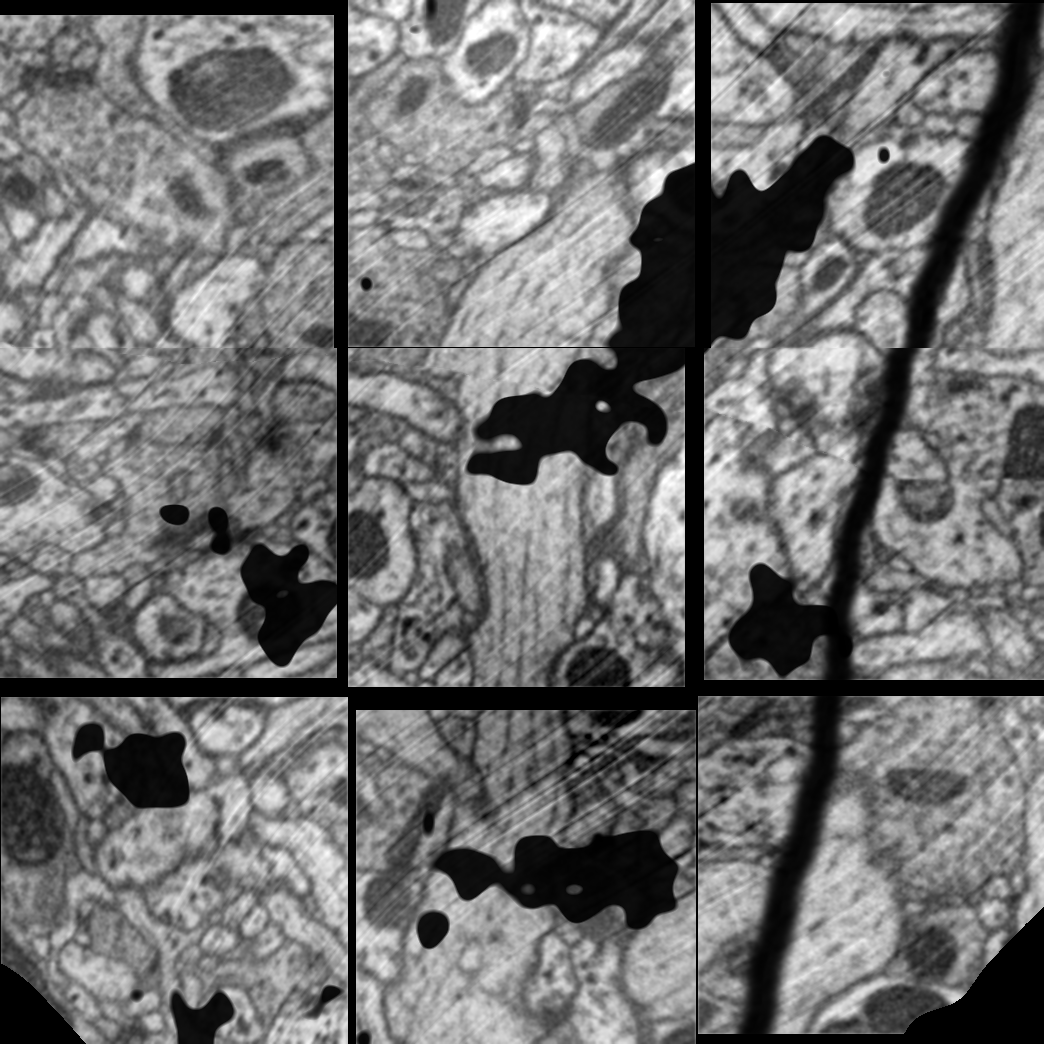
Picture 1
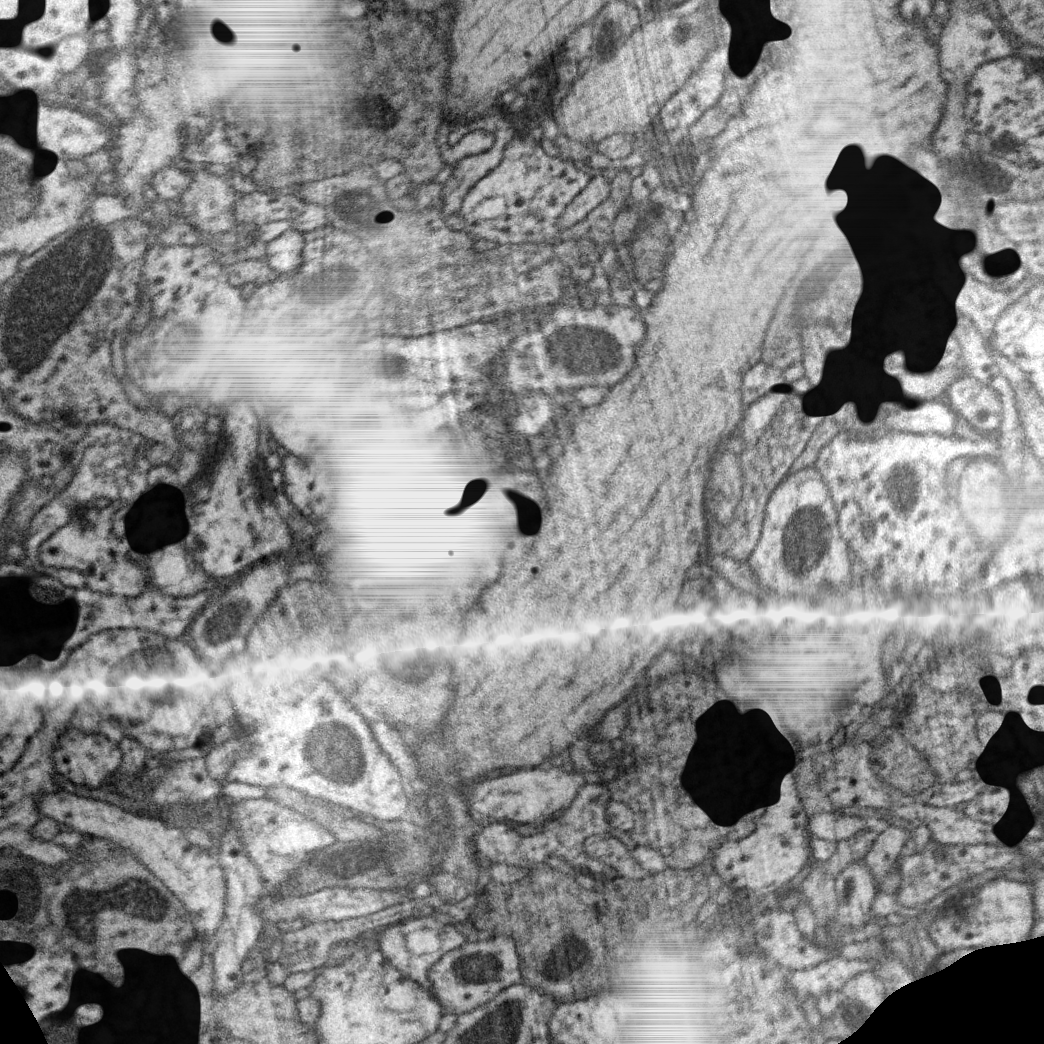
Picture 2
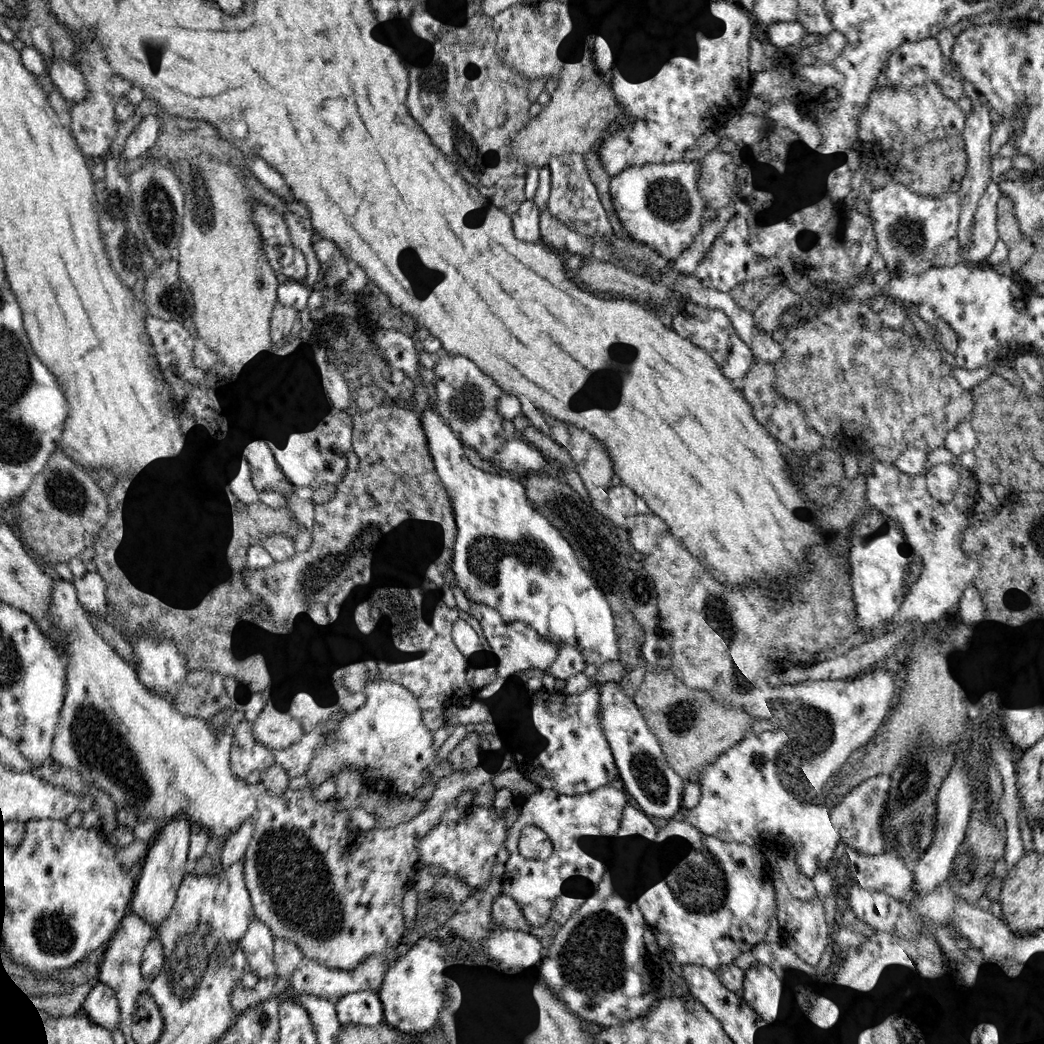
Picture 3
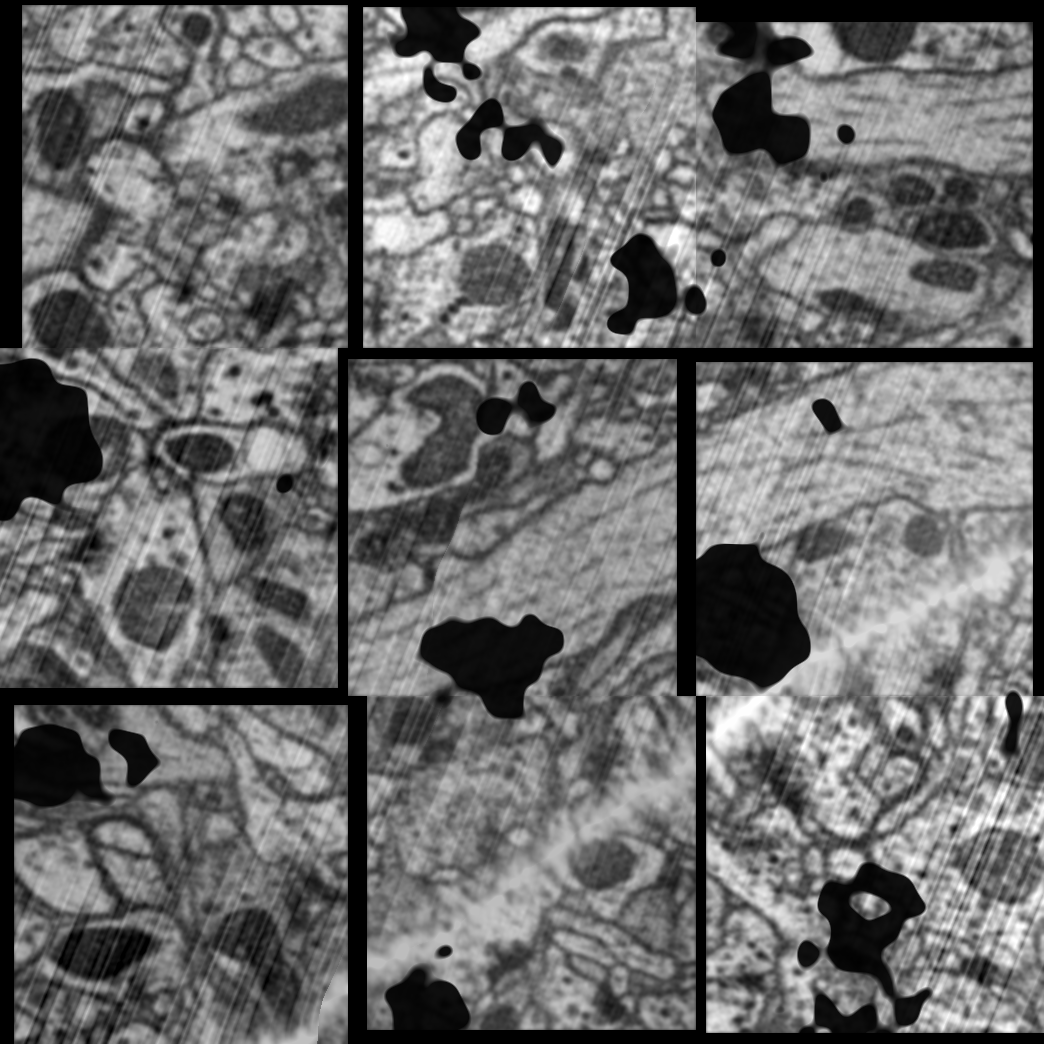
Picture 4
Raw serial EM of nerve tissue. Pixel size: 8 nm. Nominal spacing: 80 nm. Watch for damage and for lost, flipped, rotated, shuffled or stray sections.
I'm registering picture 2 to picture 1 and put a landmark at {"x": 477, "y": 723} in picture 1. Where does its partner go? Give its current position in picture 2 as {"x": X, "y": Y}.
{"x": 754, "y": 353}

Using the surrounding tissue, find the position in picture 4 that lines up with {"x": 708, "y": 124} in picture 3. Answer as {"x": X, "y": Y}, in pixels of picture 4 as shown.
{"x": 766, "y": 756}

